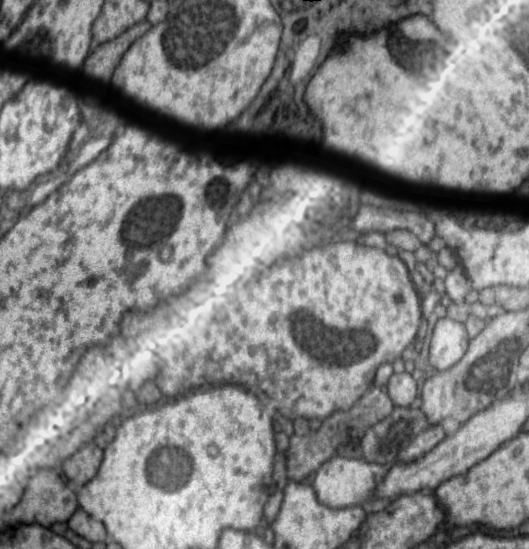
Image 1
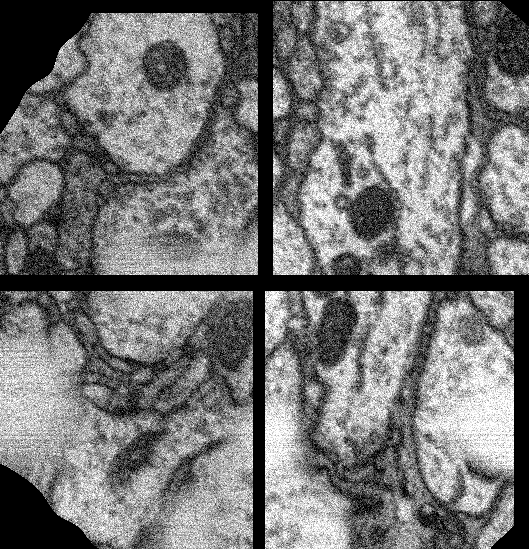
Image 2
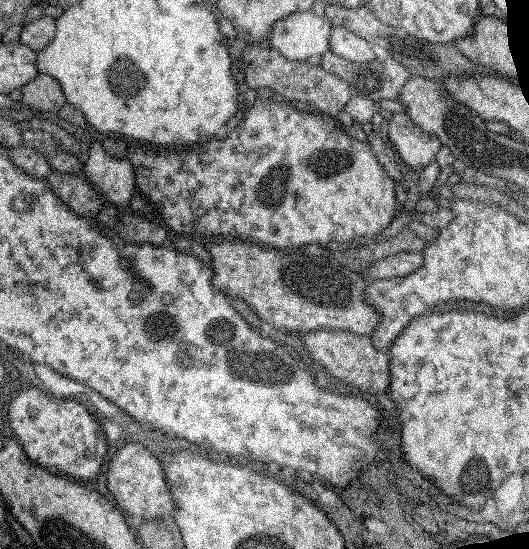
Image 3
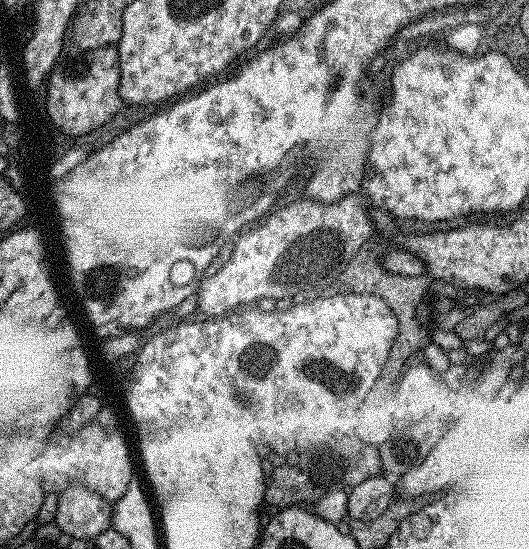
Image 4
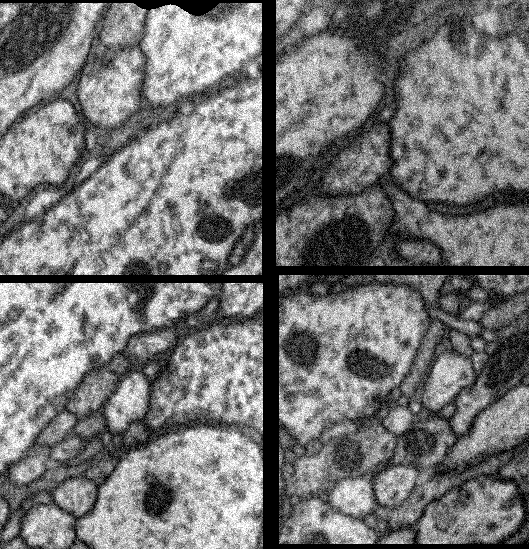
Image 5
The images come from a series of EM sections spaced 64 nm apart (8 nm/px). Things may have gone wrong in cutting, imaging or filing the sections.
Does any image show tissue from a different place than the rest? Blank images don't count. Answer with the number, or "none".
none

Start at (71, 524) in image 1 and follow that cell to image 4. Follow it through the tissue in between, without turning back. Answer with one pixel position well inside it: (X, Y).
(112, 543)

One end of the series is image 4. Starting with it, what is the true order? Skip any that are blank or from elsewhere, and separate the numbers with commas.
4, 5, 3, 2, 1

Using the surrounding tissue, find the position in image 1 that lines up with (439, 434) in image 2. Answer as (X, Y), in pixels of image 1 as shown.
(229, 78)

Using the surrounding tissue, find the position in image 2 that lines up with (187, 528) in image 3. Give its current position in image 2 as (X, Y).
(505, 359)

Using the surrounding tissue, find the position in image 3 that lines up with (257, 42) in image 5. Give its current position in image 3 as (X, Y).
(296, 507)

